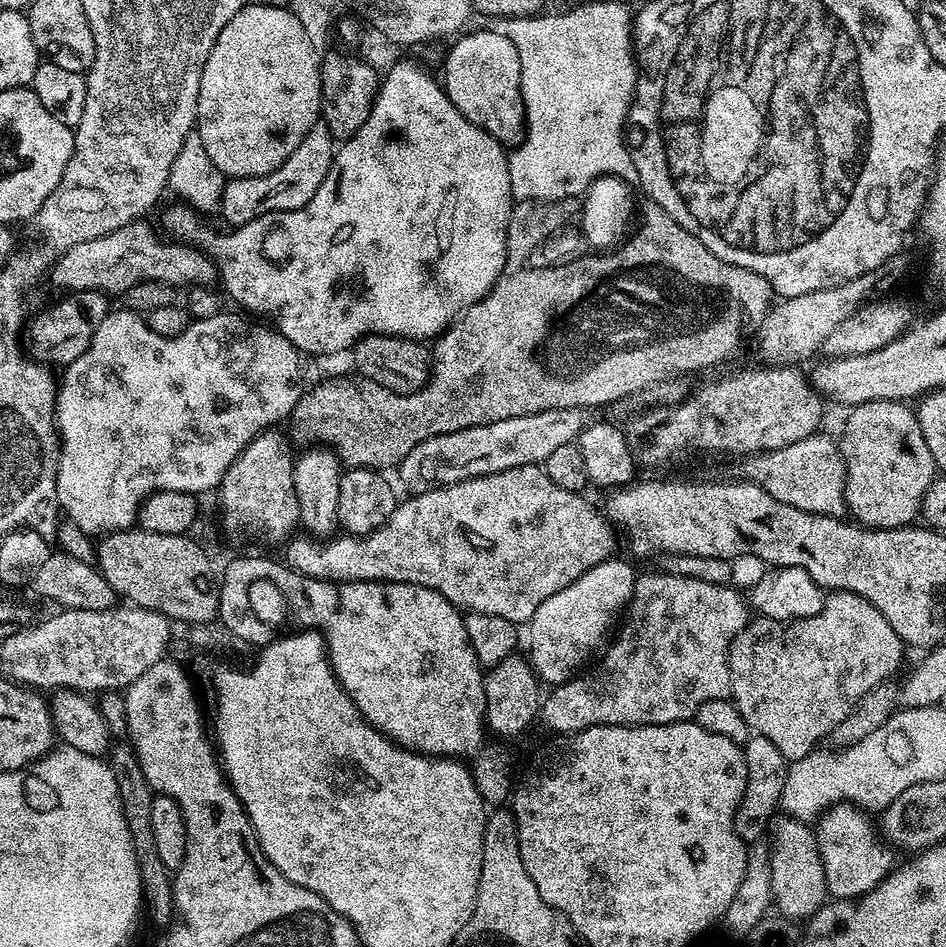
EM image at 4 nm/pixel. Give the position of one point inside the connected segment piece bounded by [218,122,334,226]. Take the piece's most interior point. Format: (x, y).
(287, 189)

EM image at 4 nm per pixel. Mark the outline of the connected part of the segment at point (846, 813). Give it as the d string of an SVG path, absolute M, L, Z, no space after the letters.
M847 802L834 804L821 815L815 829L820 844L821 860L832 864L832 886L836 888L836 898L852 902L877 888L894 867L893 849L882 839L877 825L867 811Z

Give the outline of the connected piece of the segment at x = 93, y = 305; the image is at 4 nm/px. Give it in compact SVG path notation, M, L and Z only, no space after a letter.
M74 292L63 298L65 300L42 309L33 320L31 317L27 321L22 344L37 364L67 366L82 358L94 338L94 330L102 326L102 318L106 318L110 311L109 297L102 292Z

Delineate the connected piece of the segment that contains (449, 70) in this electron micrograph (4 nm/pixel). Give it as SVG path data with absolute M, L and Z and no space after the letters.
M503 31L467 32L455 41L457 44L449 50L448 57L444 60L444 92L450 98L450 102L458 106L460 113L470 122L474 122L474 126L486 130L486 134L493 136L499 144L519 146L524 142L524 99L520 89L522 62L518 58L518 50L514 42L510 42L510 38L504 36Z

